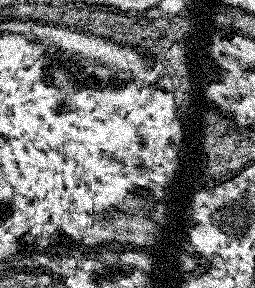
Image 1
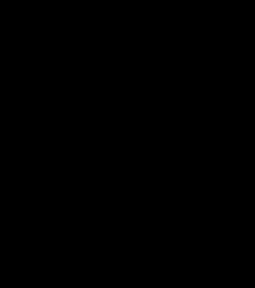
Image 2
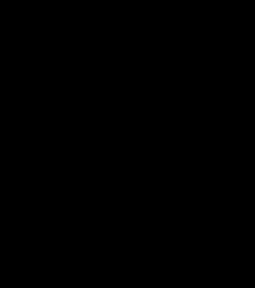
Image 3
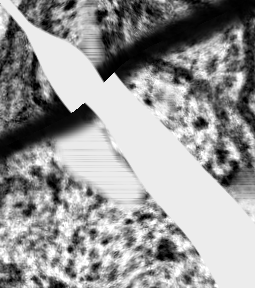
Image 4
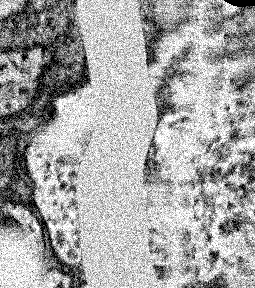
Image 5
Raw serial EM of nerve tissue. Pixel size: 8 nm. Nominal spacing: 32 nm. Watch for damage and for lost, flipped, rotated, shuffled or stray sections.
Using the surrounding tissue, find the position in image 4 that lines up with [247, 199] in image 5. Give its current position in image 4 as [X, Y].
[113, 217]

